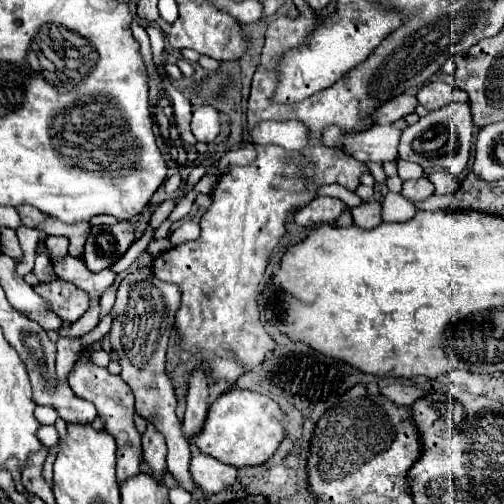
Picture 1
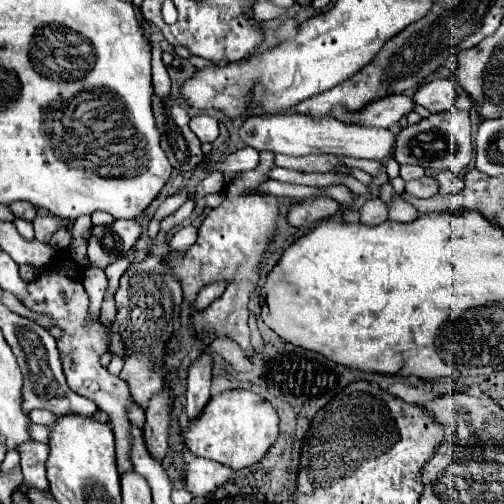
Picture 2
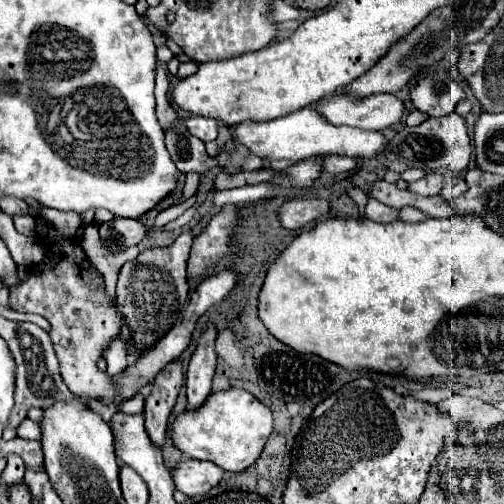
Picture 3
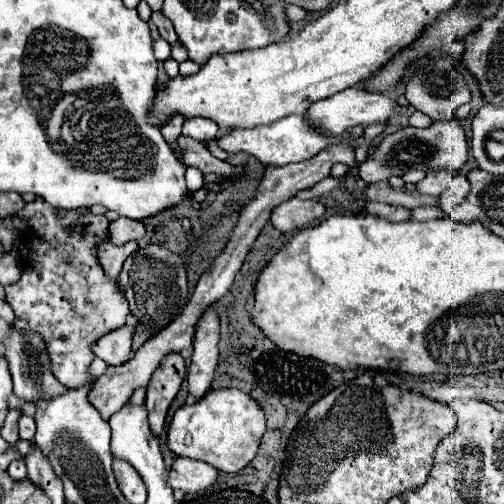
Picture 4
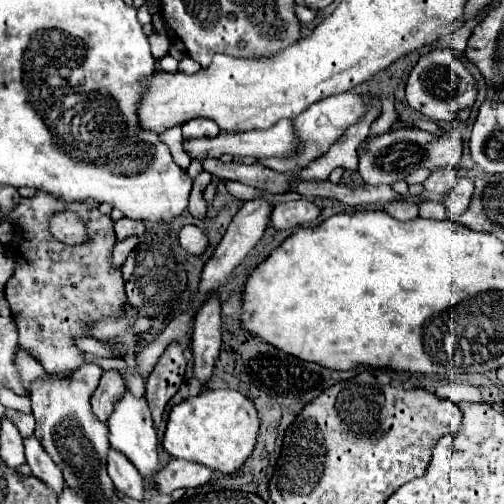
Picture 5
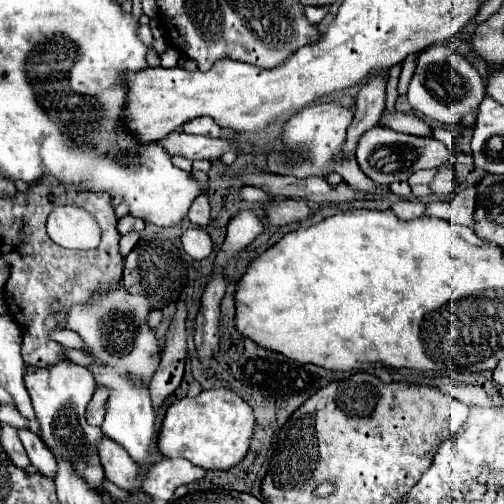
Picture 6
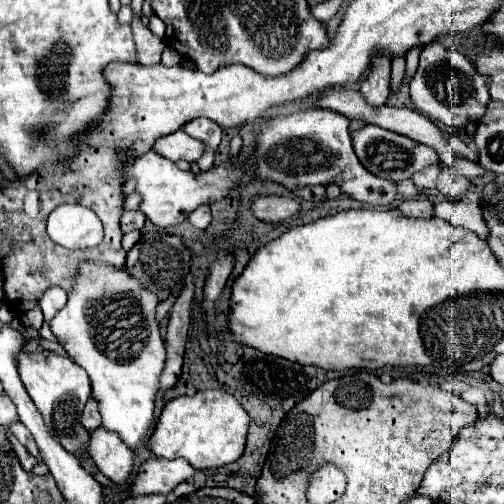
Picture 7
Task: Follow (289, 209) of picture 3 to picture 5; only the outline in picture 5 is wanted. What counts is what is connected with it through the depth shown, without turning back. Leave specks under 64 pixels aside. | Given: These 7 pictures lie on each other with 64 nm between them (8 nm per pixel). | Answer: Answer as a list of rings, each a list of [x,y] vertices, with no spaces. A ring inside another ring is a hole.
[[[304,198],[282,202],[282,204],[276,204],[272,210],[272,226],[276,230],[290,230],[294,226],[316,220],[318,214],[320,214],[320,208],[314,202],[308,202]]]

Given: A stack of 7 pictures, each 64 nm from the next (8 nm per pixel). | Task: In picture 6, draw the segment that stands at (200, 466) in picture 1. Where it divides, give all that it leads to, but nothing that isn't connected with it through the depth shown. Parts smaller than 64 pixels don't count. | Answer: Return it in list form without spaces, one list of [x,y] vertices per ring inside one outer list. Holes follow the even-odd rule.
[[[162,458],[144,472],[142,492],[150,494],[152,498],[170,500],[178,486],[196,482],[204,478],[204,474],[206,472],[202,468],[196,468],[186,458]]]

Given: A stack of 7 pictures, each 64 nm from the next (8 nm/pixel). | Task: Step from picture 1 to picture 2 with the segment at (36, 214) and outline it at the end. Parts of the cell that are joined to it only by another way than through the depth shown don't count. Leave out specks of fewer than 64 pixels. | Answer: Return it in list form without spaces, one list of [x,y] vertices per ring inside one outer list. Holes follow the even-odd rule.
[[[14,202],[14,204],[10,204],[8,208],[10,208],[10,212],[12,212],[14,216],[24,218],[24,220],[28,220],[28,222],[32,222],[32,220],[36,218],[36,210],[34,210],[34,206],[28,204],[28,202]]]

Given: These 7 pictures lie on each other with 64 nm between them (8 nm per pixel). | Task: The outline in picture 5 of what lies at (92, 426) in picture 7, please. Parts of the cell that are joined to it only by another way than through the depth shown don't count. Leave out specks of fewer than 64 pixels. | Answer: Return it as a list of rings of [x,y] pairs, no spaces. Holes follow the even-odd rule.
[[[104,372],[100,384],[98,384],[98,388],[96,388],[96,392],[92,394],[92,400],[90,400],[90,406],[92,406],[94,416],[96,416],[100,422],[106,422],[106,416],[112,414],[114,402],[116,402],[124,392],[126,392],[126,382],[124,382],[124,378],[122,378],[118,372]]]

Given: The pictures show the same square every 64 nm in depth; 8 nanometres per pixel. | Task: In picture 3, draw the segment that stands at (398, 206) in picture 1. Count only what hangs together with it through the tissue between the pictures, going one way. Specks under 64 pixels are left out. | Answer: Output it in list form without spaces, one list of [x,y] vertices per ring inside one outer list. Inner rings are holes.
[[[402,208],[400,210],[400,220],[404,220],[404,222],[422,222],[426,218],[428,216],[416,208]]]

